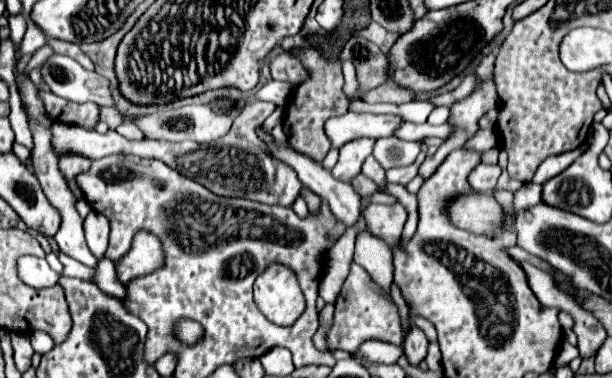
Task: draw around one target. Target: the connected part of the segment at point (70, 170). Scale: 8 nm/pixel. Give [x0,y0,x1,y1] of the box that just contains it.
[59,152,91,198]

